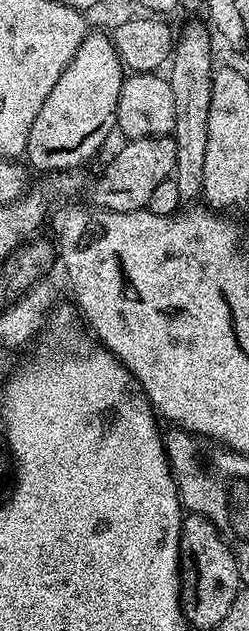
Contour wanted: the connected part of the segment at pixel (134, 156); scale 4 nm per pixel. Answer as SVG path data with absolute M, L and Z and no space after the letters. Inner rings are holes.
M172 136L134 137L123 142L125 145L112 157L104 174L92 185L91 204L97 209L129 213L147 209L150 194L158 183L169 180L176 172L176 144Z

